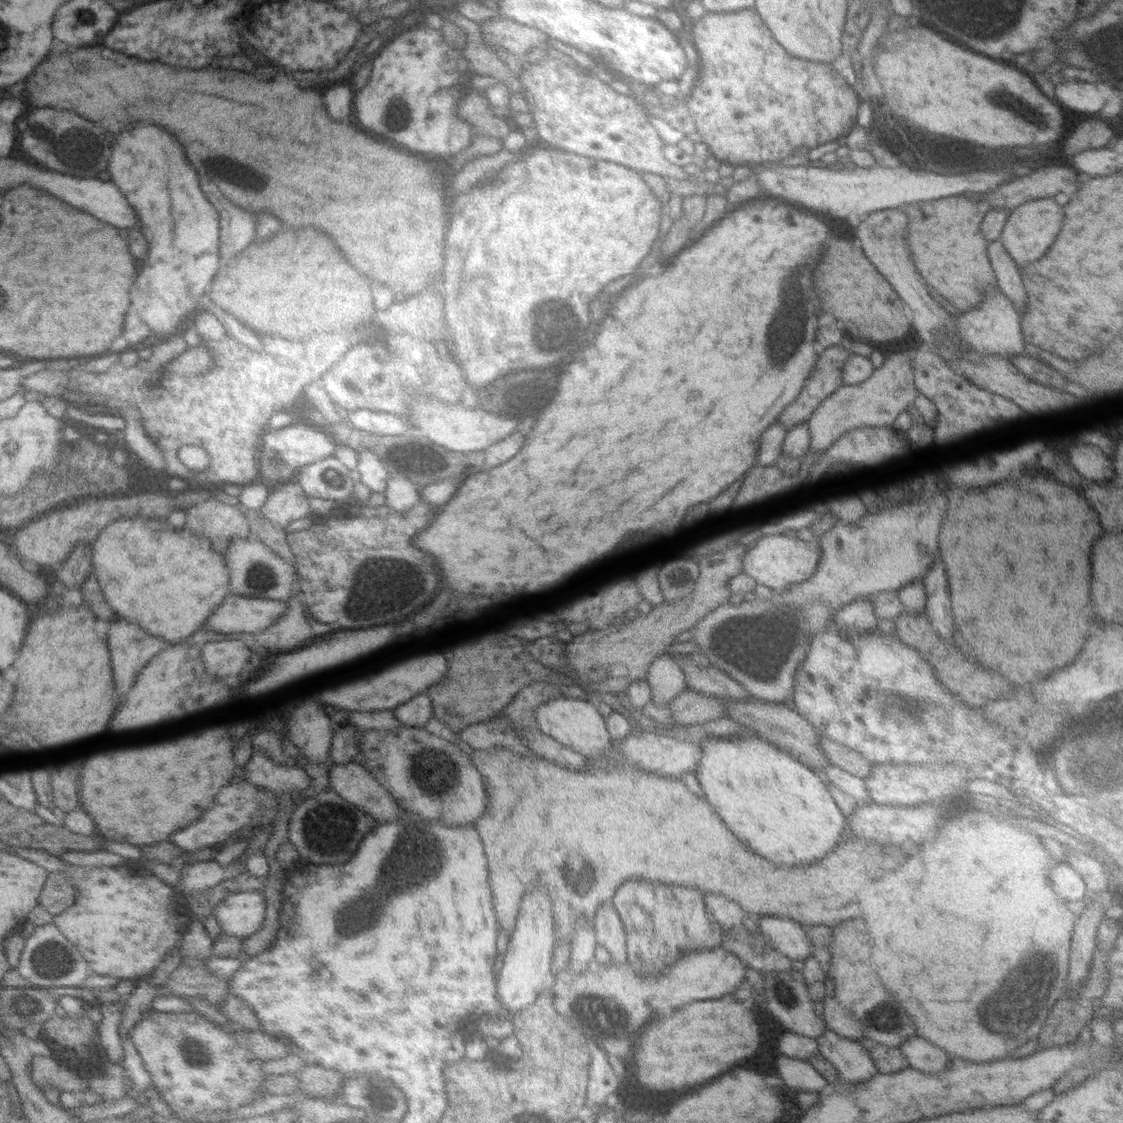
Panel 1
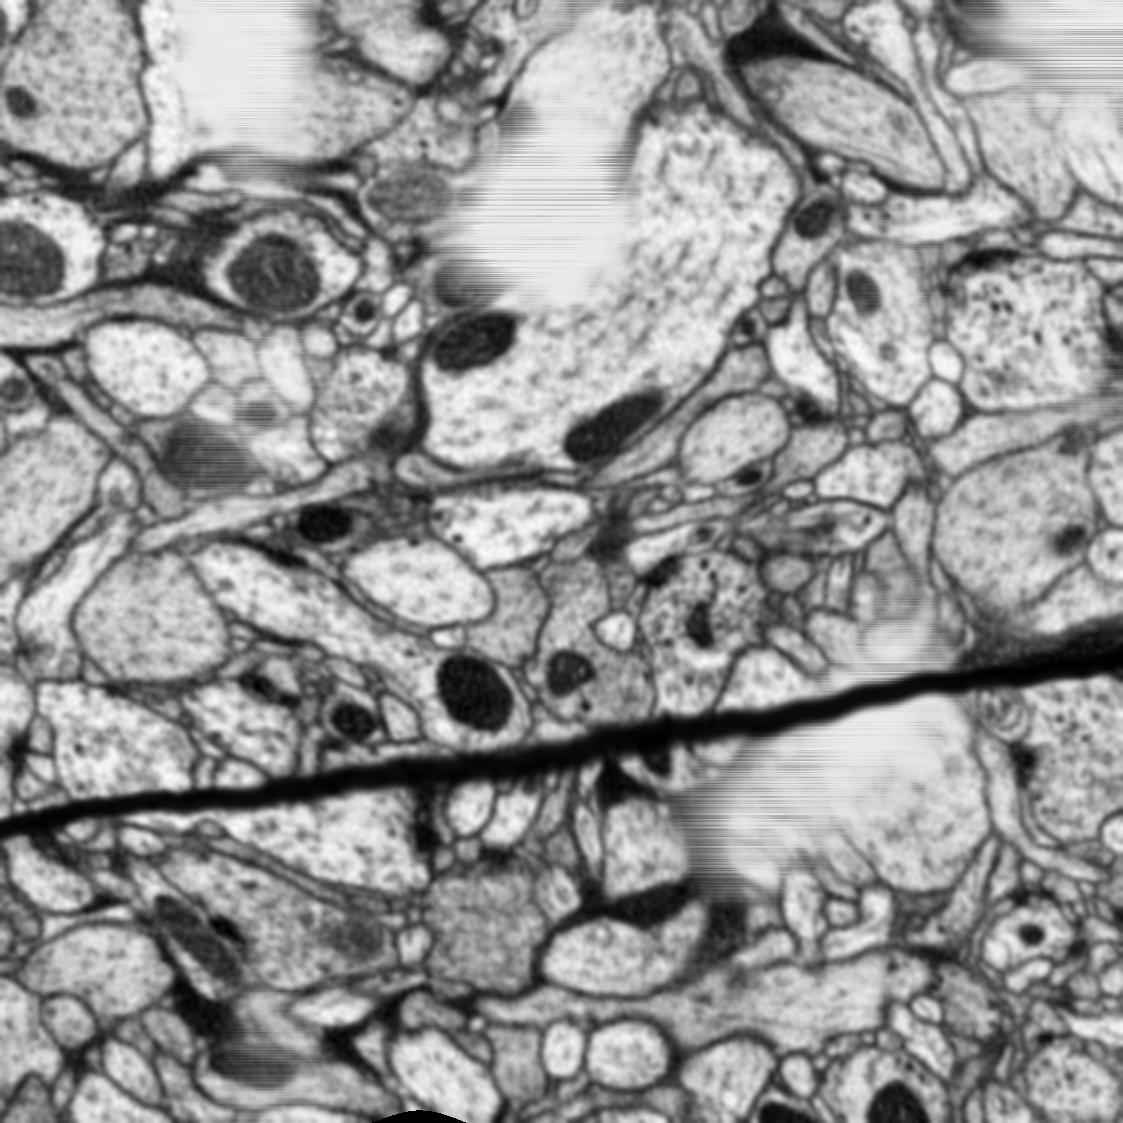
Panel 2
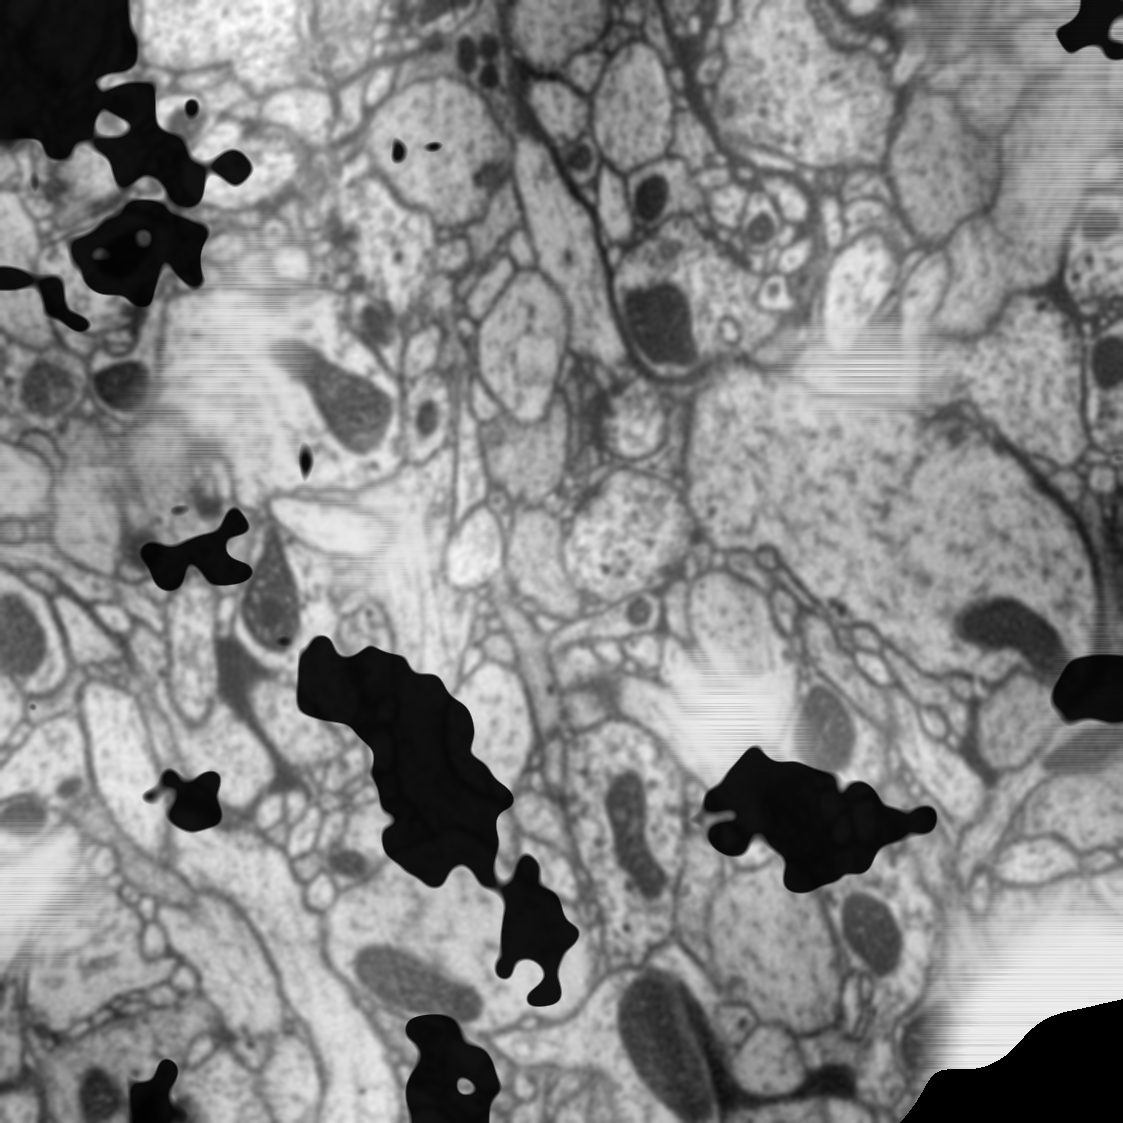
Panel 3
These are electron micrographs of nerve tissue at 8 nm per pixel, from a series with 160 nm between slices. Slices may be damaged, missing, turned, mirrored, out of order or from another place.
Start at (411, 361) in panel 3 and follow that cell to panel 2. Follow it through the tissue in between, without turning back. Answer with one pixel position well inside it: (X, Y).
(401, 719)

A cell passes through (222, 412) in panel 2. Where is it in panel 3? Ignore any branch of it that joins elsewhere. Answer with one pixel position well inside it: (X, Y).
(614, 211)

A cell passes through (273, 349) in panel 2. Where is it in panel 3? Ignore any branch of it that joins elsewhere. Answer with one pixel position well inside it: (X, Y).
(728, 202)

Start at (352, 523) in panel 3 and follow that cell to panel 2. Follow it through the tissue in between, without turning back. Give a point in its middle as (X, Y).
(472, 803)

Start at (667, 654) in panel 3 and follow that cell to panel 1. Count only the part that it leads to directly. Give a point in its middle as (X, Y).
(776, 561)

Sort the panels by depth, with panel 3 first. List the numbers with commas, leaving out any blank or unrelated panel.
3, 1, 2

